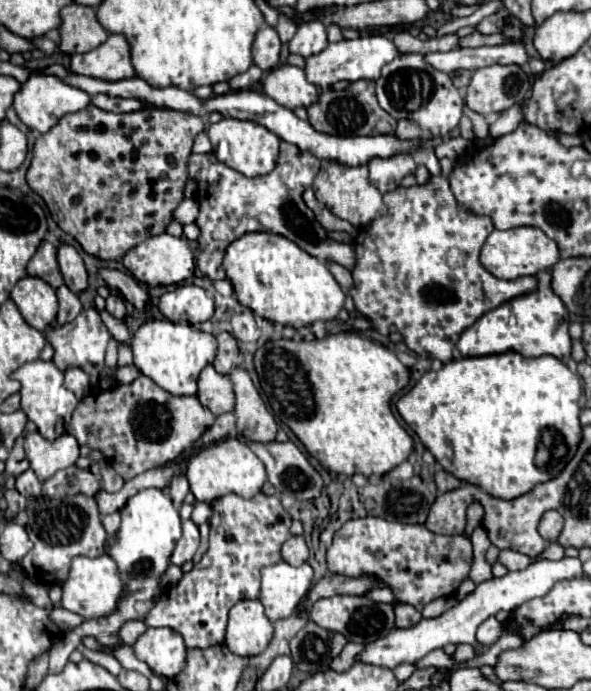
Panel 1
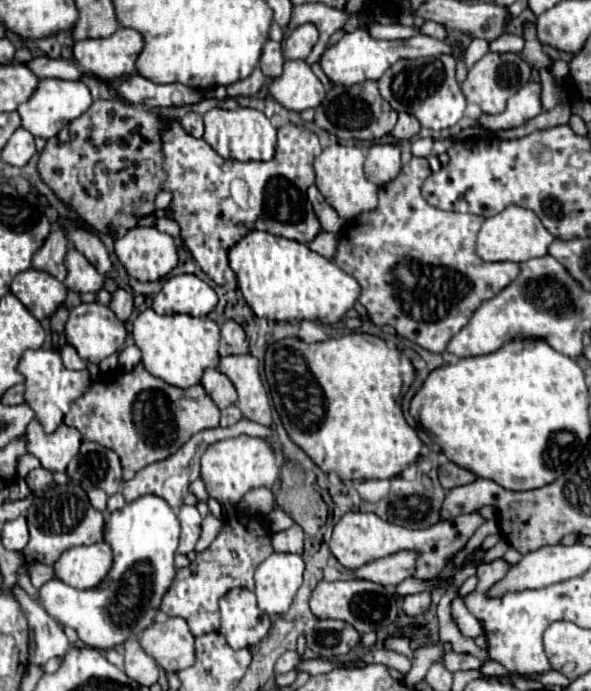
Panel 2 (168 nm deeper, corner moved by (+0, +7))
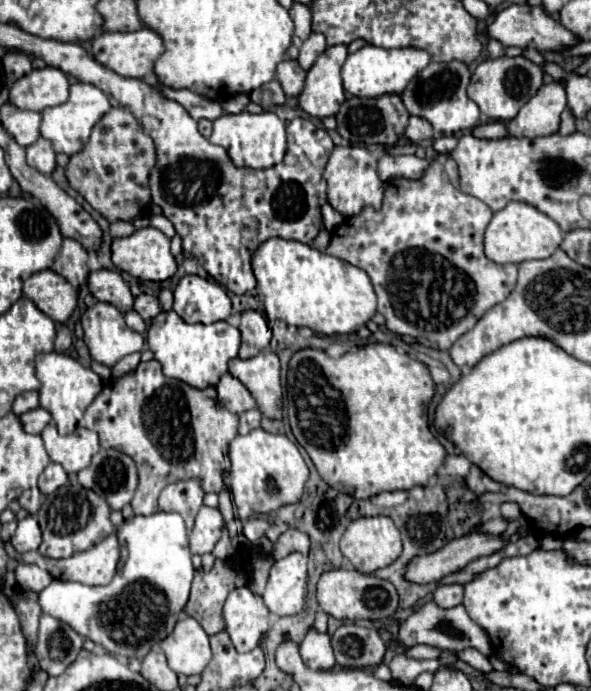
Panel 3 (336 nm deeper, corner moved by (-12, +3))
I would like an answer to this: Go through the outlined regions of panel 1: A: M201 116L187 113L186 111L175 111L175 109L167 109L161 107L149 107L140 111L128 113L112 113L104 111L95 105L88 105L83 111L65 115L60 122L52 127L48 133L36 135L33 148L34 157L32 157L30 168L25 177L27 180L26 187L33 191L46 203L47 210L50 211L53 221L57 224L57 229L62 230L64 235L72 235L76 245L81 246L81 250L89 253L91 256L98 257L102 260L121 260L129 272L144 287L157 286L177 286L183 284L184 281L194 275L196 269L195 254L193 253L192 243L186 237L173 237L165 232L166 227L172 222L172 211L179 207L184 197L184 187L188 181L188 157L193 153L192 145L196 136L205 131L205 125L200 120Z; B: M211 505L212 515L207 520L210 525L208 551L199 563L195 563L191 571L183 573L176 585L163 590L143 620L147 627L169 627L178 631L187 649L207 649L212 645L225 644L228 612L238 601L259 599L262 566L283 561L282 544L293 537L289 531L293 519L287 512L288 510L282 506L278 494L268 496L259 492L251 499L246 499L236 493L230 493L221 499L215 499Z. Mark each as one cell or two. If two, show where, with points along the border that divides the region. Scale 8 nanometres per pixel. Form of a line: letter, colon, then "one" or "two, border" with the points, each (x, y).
A: two, border (164, 232), (144, 238), (132, 246), (120, 259)
B: one

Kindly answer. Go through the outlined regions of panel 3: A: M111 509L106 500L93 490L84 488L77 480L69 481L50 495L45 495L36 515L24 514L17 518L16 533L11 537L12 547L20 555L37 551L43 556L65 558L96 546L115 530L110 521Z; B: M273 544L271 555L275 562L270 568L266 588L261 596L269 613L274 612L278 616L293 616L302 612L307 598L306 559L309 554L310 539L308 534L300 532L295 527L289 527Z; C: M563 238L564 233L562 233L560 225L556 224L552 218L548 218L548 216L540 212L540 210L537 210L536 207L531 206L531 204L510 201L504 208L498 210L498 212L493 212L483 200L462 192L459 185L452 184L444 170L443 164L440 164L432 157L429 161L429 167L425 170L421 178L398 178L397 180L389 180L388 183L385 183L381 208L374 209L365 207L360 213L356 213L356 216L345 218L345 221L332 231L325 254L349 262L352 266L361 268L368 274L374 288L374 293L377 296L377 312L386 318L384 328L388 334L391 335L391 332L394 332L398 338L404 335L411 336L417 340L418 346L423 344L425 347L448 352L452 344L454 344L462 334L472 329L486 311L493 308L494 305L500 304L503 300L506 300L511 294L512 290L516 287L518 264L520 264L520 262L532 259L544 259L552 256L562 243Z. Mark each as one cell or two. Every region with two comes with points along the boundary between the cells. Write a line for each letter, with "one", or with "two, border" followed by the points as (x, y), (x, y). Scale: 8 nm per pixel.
A: two, border (36, 515), (41, 538), (37, 551)
B: two, border (306, 555), (292, 551), (275, 561)
C: two, border (493, 212), (482, 236), (483, 252), (490, 259), (498, 263), (515, 263), (517, 265)

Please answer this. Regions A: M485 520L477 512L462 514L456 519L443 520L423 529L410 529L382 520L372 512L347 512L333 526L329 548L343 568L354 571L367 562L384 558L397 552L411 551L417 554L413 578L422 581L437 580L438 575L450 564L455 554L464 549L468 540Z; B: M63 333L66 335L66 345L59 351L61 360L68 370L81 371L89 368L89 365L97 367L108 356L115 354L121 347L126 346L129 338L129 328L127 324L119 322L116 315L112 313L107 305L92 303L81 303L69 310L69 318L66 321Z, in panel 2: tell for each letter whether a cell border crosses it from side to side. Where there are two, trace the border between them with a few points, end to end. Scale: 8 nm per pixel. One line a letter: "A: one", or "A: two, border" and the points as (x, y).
A: one
B: two, border (66, 345), (69, 344), (88, 365)

